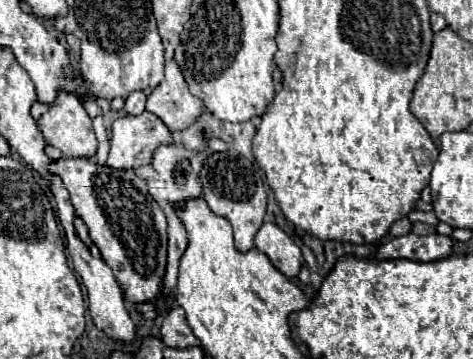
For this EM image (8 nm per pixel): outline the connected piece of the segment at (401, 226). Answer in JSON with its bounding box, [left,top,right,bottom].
[388,218,412,238]

